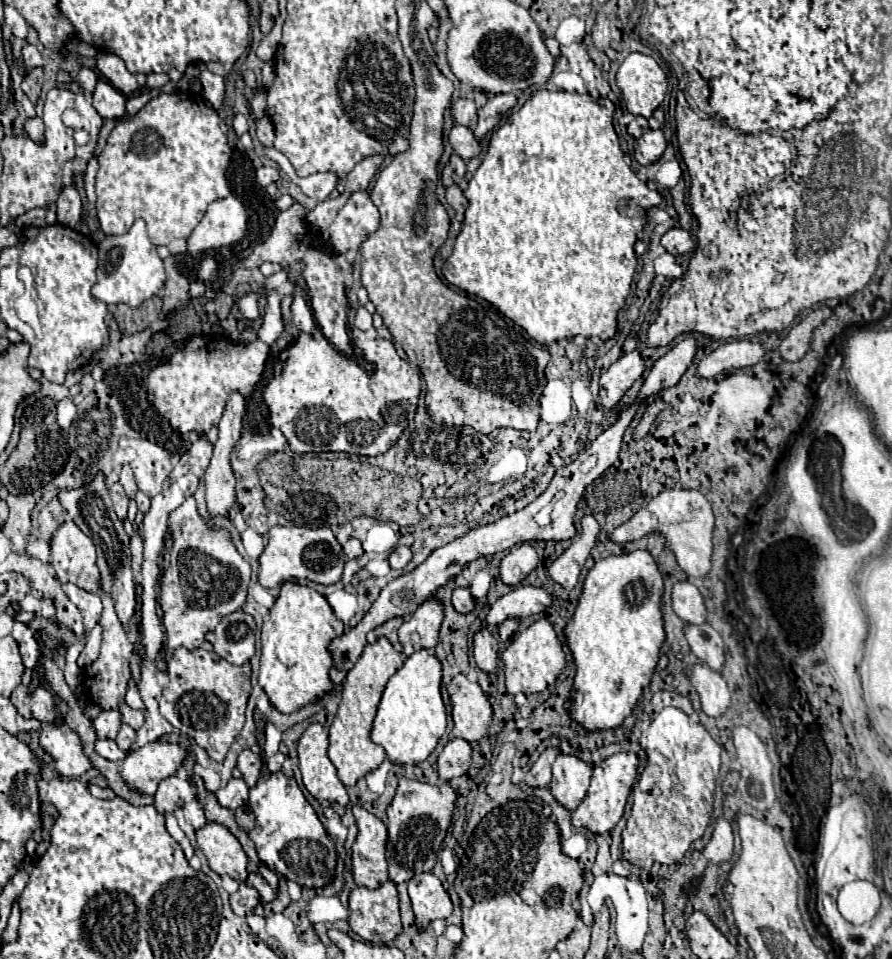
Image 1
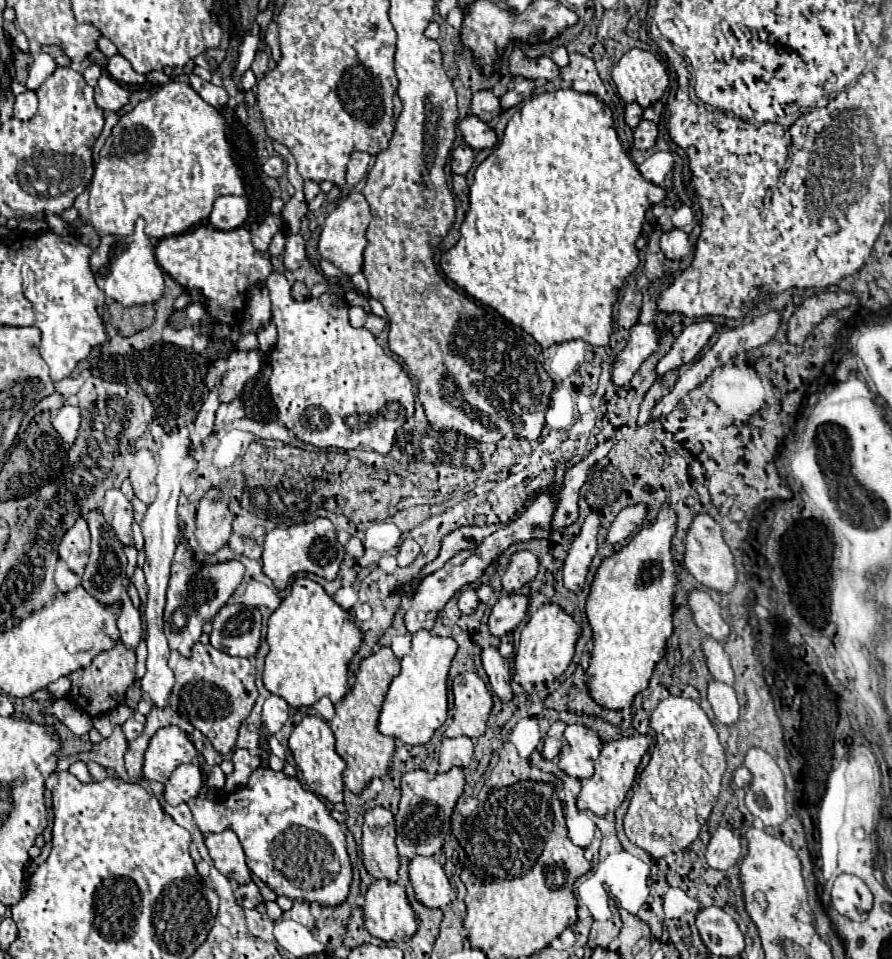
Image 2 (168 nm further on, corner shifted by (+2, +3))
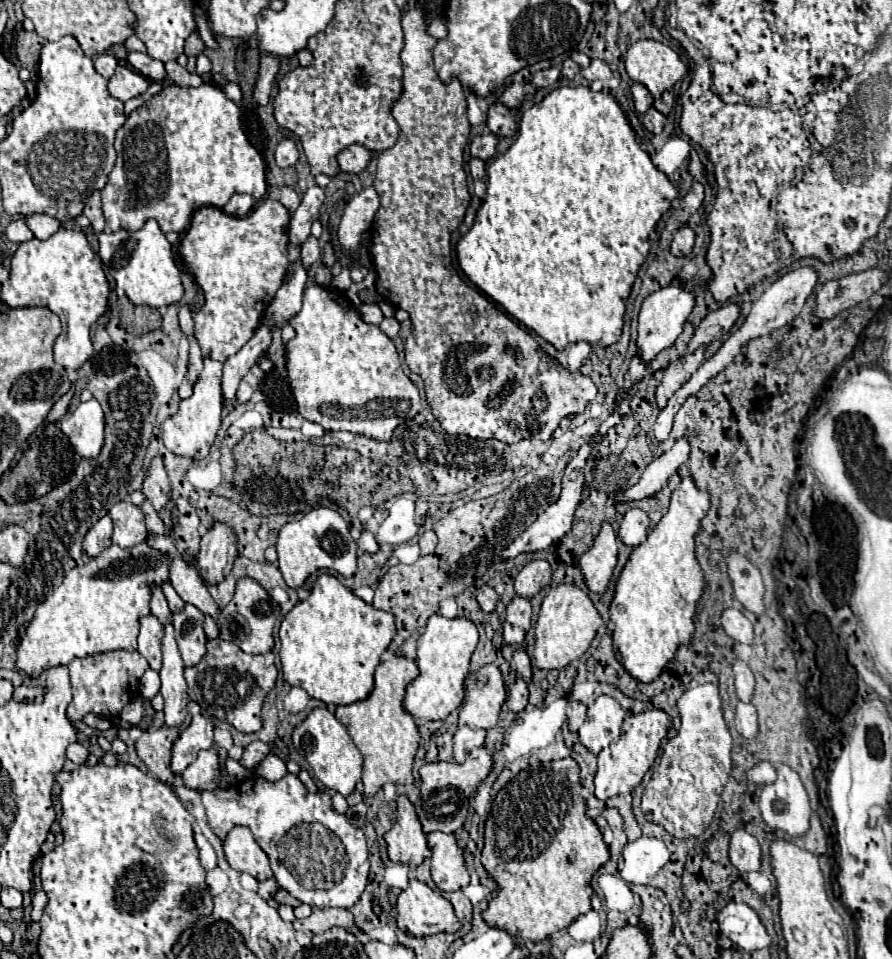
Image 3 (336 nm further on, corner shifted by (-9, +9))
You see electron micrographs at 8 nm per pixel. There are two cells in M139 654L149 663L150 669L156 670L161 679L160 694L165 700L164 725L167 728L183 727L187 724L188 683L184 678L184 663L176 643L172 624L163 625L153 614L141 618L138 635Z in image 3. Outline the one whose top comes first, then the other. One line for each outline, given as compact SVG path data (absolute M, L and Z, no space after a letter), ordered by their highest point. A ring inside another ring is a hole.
M153 614L141 618L137 650L147 660L150 669L158 673L162 667L163 637L164 625Z
M172 624L164 625L162 641L162 667L160 694L165 700L164 725L167 728L183 727L187 724L188 683L184 678L184 663L176 643Z

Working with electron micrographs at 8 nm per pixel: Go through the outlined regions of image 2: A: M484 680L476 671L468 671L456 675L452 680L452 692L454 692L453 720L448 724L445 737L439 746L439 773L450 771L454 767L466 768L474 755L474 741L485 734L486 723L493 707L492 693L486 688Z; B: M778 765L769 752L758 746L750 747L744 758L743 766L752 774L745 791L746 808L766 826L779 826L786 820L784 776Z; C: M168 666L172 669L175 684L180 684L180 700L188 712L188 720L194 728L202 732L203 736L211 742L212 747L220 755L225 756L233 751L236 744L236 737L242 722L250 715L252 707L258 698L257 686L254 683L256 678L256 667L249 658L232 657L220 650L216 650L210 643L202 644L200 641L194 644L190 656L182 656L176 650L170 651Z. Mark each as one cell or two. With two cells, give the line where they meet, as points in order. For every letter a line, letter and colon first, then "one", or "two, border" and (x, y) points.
A: two, border (445, 737), (467, 735), (473, 741)
B: one
C: one

